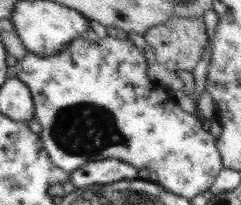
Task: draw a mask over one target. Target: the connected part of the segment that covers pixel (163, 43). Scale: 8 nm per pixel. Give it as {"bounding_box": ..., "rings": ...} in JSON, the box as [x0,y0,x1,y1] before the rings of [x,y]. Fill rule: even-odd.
{"bounding_box":[144,16,208,72],"rings":[[[170,16],[163,24],[153,25],[148,29],[144,37],[156,54],[156,62],[174,72],[192,72],[208,46],[203,17]]]}

